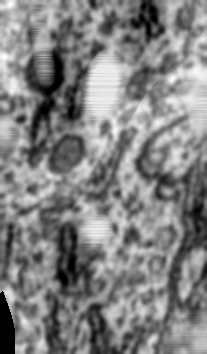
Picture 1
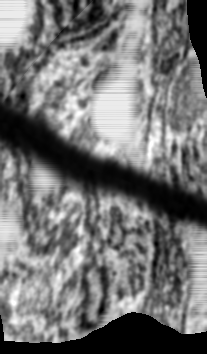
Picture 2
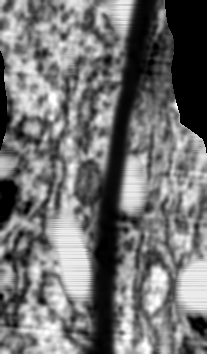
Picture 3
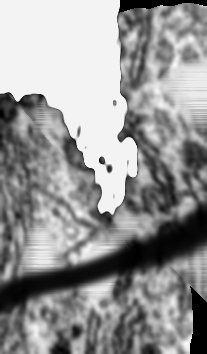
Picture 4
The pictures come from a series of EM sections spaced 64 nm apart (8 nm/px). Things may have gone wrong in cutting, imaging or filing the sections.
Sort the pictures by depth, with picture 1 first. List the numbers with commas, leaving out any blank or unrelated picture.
1, 4, 3, 2

